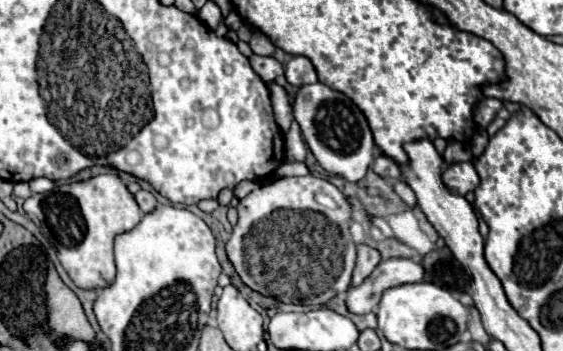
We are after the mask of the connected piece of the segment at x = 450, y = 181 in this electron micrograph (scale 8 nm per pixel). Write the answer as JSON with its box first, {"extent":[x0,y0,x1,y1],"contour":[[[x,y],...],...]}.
{"extent":[443,163,479,195],"contour":[[[455,163],[451,167],[445,167],[443,179],[445,185],[457,195],[465,195],[479,185],[479,175],[473,163]]]}

